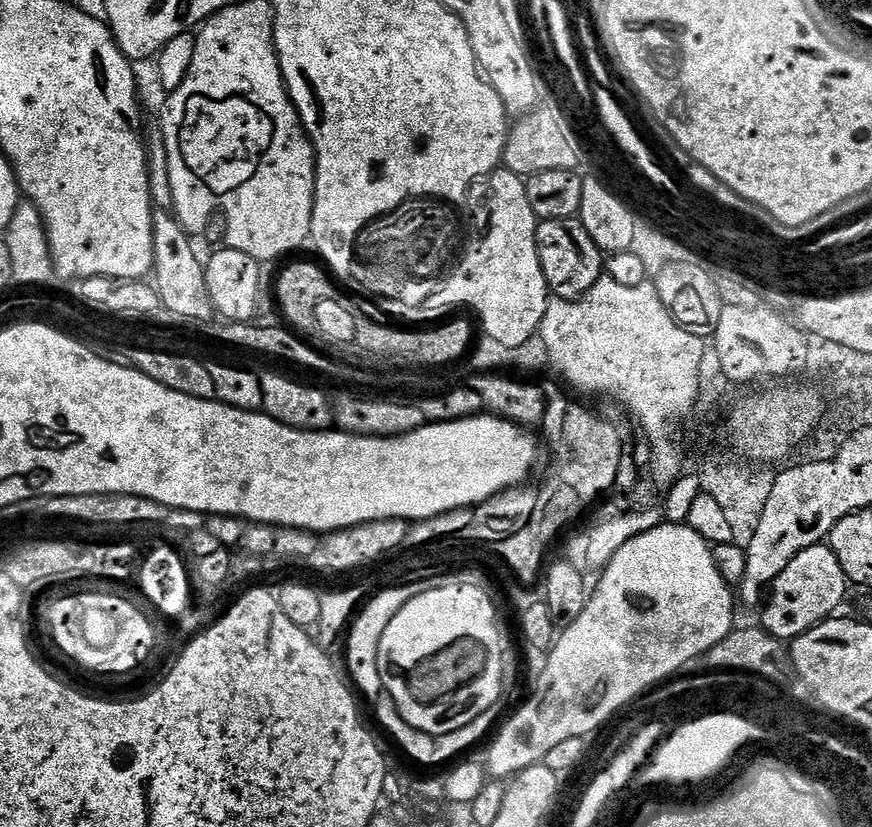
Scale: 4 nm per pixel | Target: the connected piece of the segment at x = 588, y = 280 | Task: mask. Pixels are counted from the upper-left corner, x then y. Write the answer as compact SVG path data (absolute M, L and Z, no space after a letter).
M579 219L570 220L540 220L536 225L536 245L538 246L538 258L542 262L542 274L546 274L548 291L558 300L577 300L592 286L598 282L600 276L606 272L606 256L600 247L590 238L586 226Z

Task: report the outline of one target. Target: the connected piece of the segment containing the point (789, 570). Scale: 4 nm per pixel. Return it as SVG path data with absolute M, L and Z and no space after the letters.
M824 542L810 546L799 552L790 566L786 566L786 570L782 570L782 574L778 574L778 578L772 581L763 605L762 626L777 640L791 642L804 632L809 632L815 624L829 619L835 613L832 611L843 602L848 588L850 589L849 578L831 546Z

